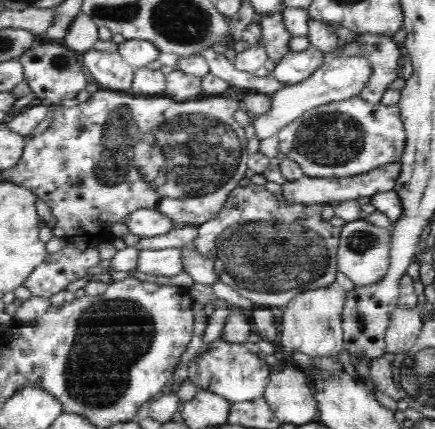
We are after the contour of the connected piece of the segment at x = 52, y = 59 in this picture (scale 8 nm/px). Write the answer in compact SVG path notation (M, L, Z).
M37 43L27 53L18 59L24 67L24 81L29 84L37 97L37 102L61 102L65 99L75 99L81 91L85 91L90 78L81 64L81 53L57 43Z

